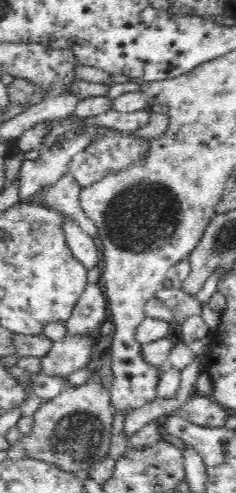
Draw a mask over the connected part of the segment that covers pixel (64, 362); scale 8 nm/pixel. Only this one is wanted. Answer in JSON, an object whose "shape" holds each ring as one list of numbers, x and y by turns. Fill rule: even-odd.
{"shape":[[76,337,54,342,53,348,41,360,38,374,62,378,87,366,92,353,89,337]]}

